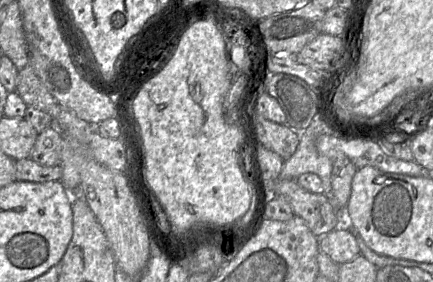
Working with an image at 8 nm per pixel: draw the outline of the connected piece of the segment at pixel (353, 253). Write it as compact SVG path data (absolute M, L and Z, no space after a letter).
M336 228L319 238L319 248L338 265L360 255L356 237L347 228Z

